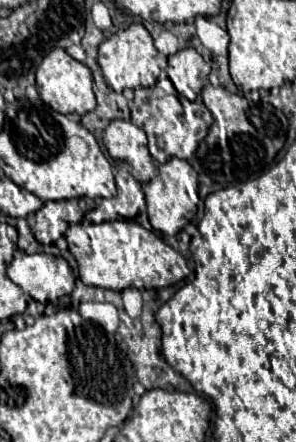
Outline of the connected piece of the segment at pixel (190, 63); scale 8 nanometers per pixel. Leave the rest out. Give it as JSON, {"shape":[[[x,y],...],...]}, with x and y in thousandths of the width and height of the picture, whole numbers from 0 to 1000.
{"shape":[[[652,106],[611,111],[571,129],[571,179],[639,229],[659,229],[659,219],[679,210],[706,165],[713,143],[699,143]]]}

